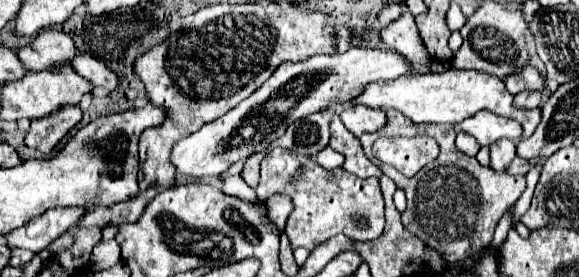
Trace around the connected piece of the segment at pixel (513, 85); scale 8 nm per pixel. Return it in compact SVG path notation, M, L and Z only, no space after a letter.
M527 65L523 71L519 71L515 75L509 75L505 79L505 87L511 95L517 95L521 91L539 91L541 93L543 87L545 87L545 79L535 67Z

